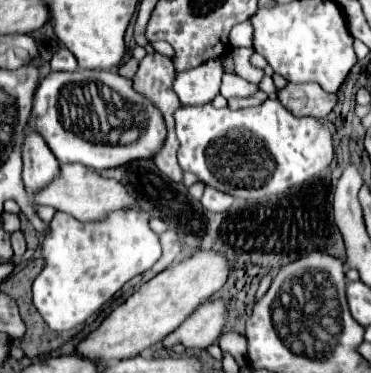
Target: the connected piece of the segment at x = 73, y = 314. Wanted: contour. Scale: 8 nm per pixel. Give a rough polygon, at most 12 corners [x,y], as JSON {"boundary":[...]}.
{"boundary":[[56,213],[34,307],[52,331],[92,317],[162,257],[150,213]]}

